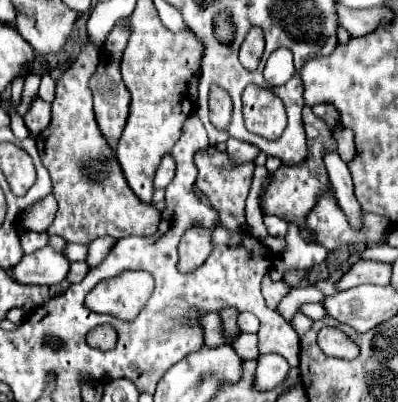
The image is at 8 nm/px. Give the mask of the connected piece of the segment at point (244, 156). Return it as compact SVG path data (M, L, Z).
M233 137L227 141L227 153L233 159L233 163L253 161L259 155L259 151L257 151L255 145L245 143L245 141L239 141L239 139L233 139Z

